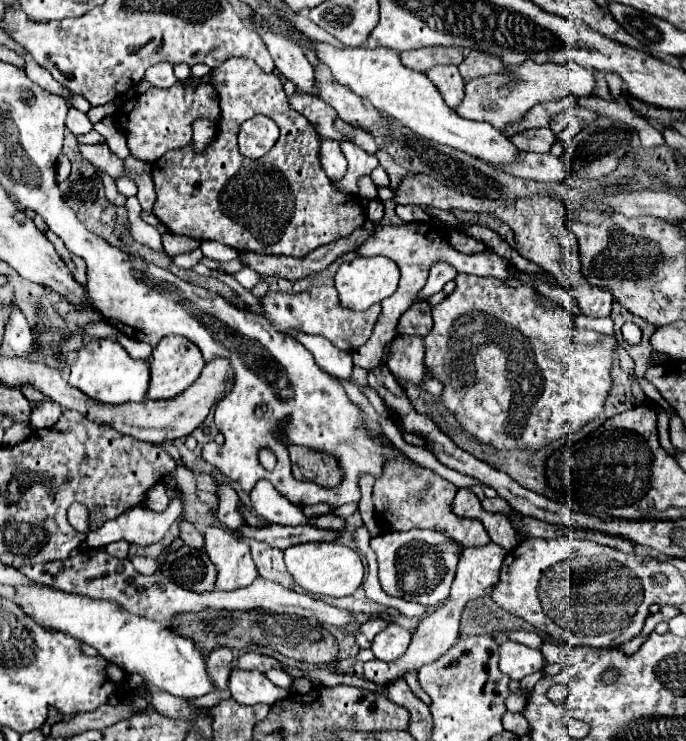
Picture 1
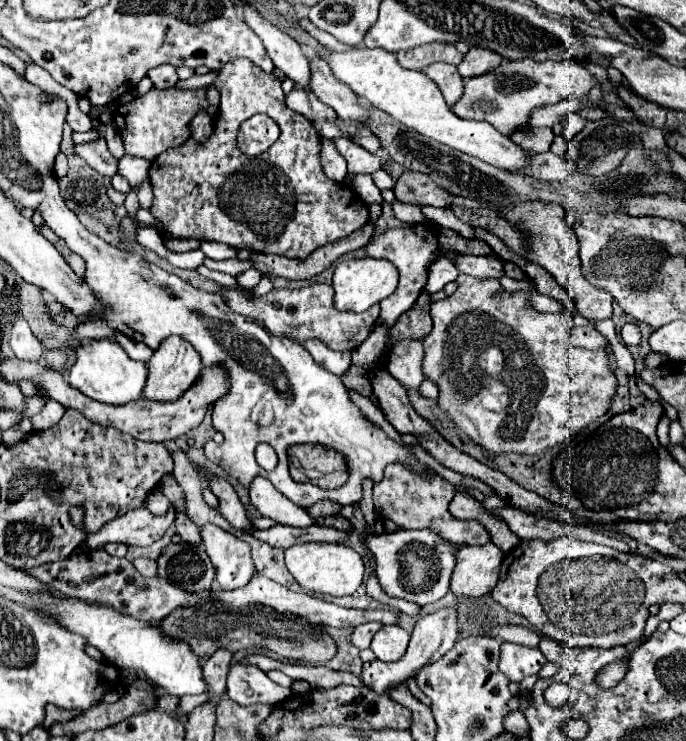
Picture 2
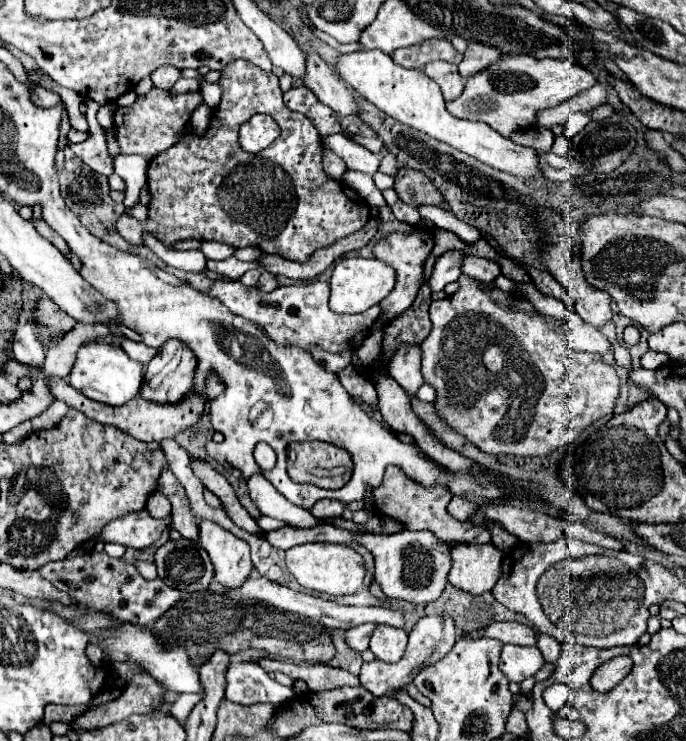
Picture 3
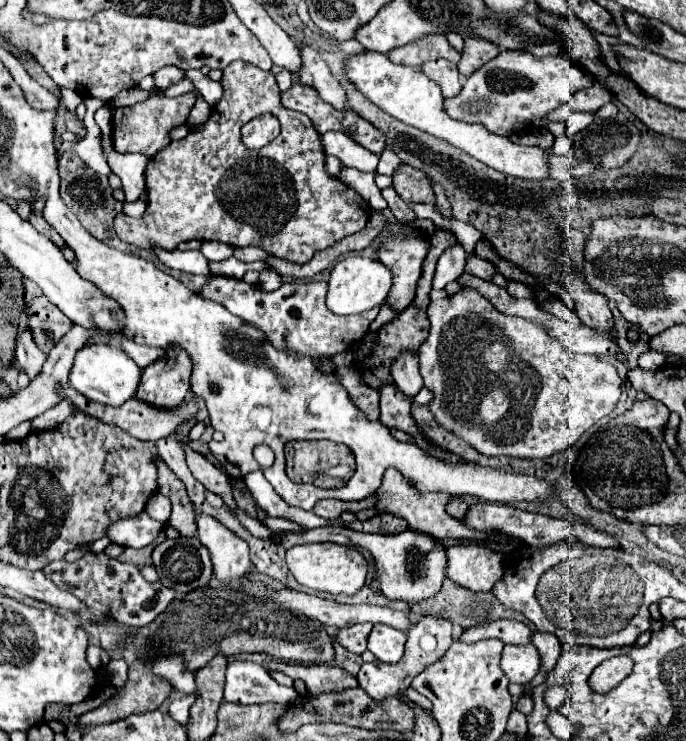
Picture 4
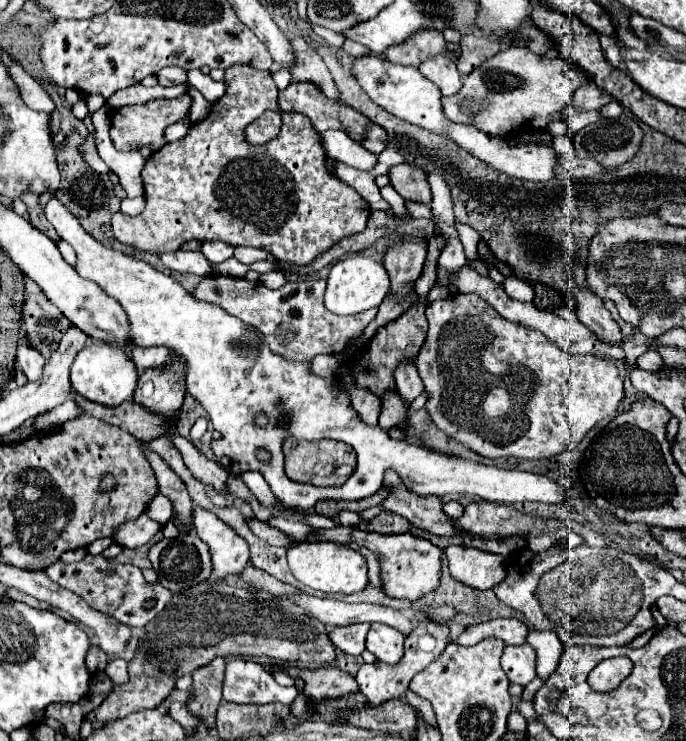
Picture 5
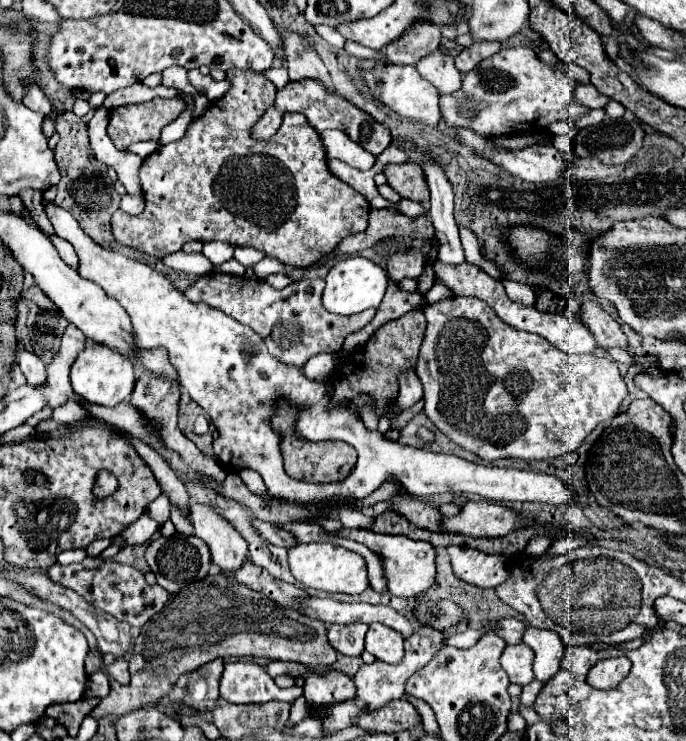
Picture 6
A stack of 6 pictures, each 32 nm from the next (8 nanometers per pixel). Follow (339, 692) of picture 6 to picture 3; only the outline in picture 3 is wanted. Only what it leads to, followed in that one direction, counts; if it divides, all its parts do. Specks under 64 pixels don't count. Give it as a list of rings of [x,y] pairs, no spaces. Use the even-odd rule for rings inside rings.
[[[260,658],[258,664],[266,670],[280,670],[292,680],[304,680],[312,692],[322,692],[322,690],[332,690],[340,686],[360,686],[358,676],[350,674],[348,670],[332,668],[332,666],[312,666],[312,664],[292,664],[292,662],[282,662],[274,658]]]

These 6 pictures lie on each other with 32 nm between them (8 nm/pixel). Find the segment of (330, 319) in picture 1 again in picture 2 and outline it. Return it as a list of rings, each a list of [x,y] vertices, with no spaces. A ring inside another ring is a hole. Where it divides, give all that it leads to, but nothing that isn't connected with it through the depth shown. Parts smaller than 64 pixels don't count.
[[[312,284],[312,286],[300,288],[300,290],[272,290],[254,300],[246,300],[244,294],[240,294],[236,288],[226,288],[222,292],[222,298],[234,312],[258,320],[276,336],[288,336],[296,342],[300,342],[304,338],[320,338],[332,350],[340,350],[340,352],[356,350],[370,336],[370,332],[376,324],[376,318],[380,314],[380,304],[376,304],[360,314],[336,310],[332,304],[334,292],[332,292],[330,284]]]

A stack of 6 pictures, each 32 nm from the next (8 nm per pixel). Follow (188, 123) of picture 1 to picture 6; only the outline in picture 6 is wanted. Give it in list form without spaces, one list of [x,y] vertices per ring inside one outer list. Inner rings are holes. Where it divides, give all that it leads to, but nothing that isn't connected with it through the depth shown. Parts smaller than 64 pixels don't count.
[[[154,98],[144,104],[132,104],[114,108],[110,112],[108,136],[114,144],[134,144],[146,140],[160,140],[160,132],[166,124],[176,120],[186,108],[182,98]]]

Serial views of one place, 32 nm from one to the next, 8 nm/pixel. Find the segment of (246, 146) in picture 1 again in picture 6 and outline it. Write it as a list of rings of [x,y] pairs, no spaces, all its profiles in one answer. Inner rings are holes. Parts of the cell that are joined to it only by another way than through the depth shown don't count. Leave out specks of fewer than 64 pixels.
[[[318,80],[290,82],[286,88],[278,90],[276,104],[264,112],[264,116],[258,120],[256,126],[252,126],[252,132],[250,132],[252,138],[256,138],[256,140],[272,138],[276,134],[276,130],[278,130],[278,120],[286,112],[300,112],[300,114],[304,114],[308,118],[308,122],[312,124],[312,128],[316,128],[318,132],[324,132],[328,128],[344,130],[354,142],[358,142],[362,148],[366,148],[374,156],[378,156],[380,152],[384,152],[390,146],[390,130],[386,126],[382,126],[376,120],[372,120],[366,112],[362,112],[360,108],[356,108],[354,104],[344,100],[342,96],[328,94]]]

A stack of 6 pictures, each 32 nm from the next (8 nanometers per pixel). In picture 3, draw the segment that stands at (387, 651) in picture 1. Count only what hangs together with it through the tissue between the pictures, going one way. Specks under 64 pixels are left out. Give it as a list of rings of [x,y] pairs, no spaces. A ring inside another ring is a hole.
[[[378,626],[372,634],[370,650],[382,662],[396,662],[404,656],[406,644],[408,644],[406,630],[402,630],[402,628],[398,630],[392,626]]]

